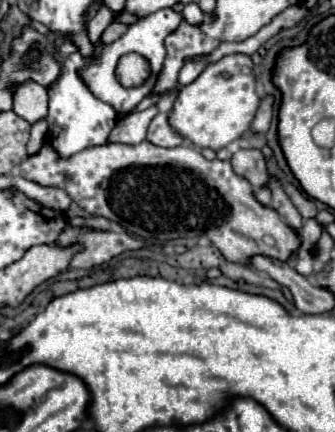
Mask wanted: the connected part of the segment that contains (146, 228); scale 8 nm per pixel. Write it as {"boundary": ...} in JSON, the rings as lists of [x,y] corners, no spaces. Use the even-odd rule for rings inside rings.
{"boundary":[[[143,140],[141,144],[135,144],[135,146],[129,146],[129,144],[103,144],[103,146],[91,146],[87,150],[81,150],[77,152],[75,156],[71,158],[61,158],[49,144],[45,144],[37,154],[33,156],[27,156],[27,160],[23,160],[17,168],[17,172],[27,178],[27,180],[33,180],[33,182],[39,182],[43,186],[57,186],[57,188],[63,188],[83,210],[87,210],[89,214],[95,214],[95,216],[105,216],[107,220],[113,220],[117,222],[119,226],[123,226],[129,234],[133,236],[139,236],[139,238],[145,238],[145,240],[177,240],[177,238],[197,238],[201,234],[209,234],[211,230],[219,230],[219,250],[223,252],[223,256],[231,262],[249,262],[249,258],[253,254],[267,254],[271,258],[279,258],[281,262],[285,262],[297,248],[299,248],[299,236],[293,228],[289,228],[281,216],[273,210],[273,208],[267,208],[267,206],[261,206],[255,196],[253,196],[253,188],[251,184],[245,180],[245,178],[239,178],[231,164],[229,162],[223,162],[223,160],[205,160],[203,154],[199,150],[193,150],[189,146],[177,146],[177,148],[161,148],[161,146],[155,146],[147,140]]]}

